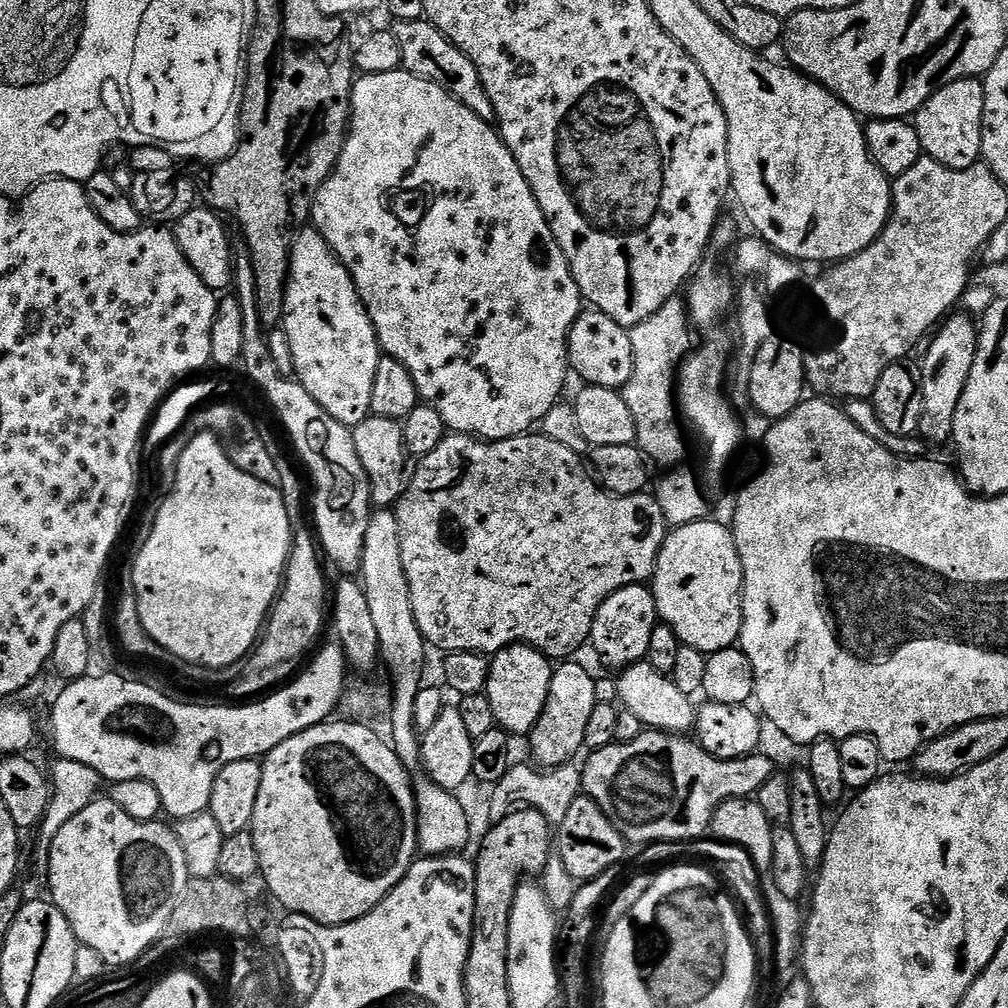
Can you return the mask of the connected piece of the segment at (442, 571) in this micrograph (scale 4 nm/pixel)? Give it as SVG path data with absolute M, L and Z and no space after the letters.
M463 434L445 435L444 440L438 442L438 446L434 446L434 450L430 450L430 454L419 457L417 464L420 465L418 465L417 468L415 465L404 492L400 496L400 502L395 505L394 511L398 518L398 534L402 538L402 568L406 570L406 582L410 582L410 606L414 606L414 622L418 622L418 630L423 634L425 641L427 641L431 647L433 644L434 647L441 648L441 653L478 652L481 654L495 654L503 650L503 648L510 647L511 644L528 644L532 648L537 648L538 651L543 652L545 656L556 662L563 661L565 658L575 657L572 655L574 655L583 644L587 645L589 643L592 627L594 626L594 618L598 614L602 602L606 602L606 598L610 598L610 594L614 594L626 586L634 586L635 584L644 584L645 582L651 581L652 575L656 572L658 554L662 550L664 539L668 537L670 525L668 521L665 520L662 514L662 506L658 506L655 495L615 496L613 492L605 492L594 479L589 465L585 463L580 454L574 453L569 447L562 445L561 442L552 441L548 436L543 434L534 435L535 434L525 434L506 438L505 440L490 441Z

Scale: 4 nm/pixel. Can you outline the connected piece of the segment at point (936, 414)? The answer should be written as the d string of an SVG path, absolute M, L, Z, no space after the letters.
M968 314L956 315L949 315L939 325L938 331L931 337L932 345L924 356L924 368L919 369L922 386L922 418L919 435L929 445L949 443L952 440L954 414L958 414L958 402L962 398L962 390L966 390L966 378L970 378L970 366L974 366L976 357L977 321Z

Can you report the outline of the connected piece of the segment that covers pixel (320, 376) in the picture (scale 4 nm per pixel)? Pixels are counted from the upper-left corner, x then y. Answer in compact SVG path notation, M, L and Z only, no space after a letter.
M305 227L292 243L292 261L288 267L288 284L284 288L284 318L282 328L289 335L290 351L293 354L295 379L339 424L355 426L370 415L370 394L374 391L374 374L378 374L381 358L380 343L376 331L358 290L344 269L344 263L336 257L332 248L315 227Z

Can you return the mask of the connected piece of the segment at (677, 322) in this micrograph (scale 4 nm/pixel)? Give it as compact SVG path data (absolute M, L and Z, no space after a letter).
M673 298L658 310L658 314L650 315L650 318L640 322L630 329L632 338L632 377L625 382L622 395L633 415L634 426L636 427L636 440L639 447L645 453L668 452L672 448L672 456L676 462L684 456L684 440L676 429L678 421L678 409L674 403L674 389L678 383L678 369L685 356L689 355L688 328L690 329L690 317L685 301L680 298Z

